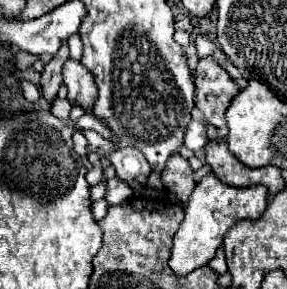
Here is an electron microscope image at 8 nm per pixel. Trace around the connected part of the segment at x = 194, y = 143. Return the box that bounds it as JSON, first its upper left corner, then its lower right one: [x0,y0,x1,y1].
[185,120,207,152]

